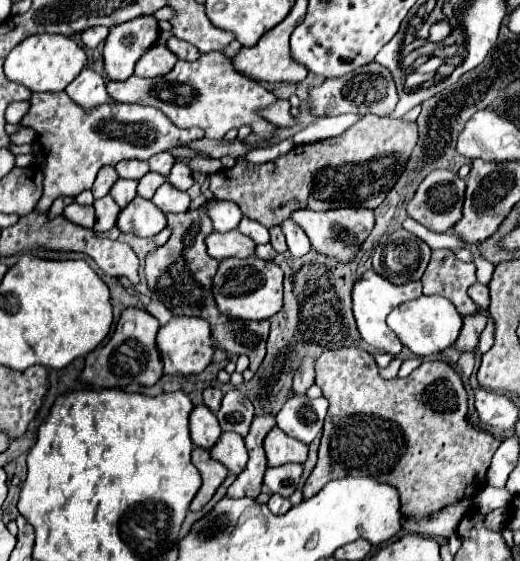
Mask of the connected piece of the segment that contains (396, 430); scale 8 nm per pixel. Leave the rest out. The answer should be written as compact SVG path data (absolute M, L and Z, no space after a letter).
M337 348L323 352L315 362L315 370L315 384L329 400L329 410L325 416L319 460L303 488L305 500L335 478L369 476L399 490L405 518L423 520L455 502L473 498L485 488L483 476L501 442L493 434L477 430L467 422L467 392L453 366L443 360L431 360L423 362L407 378L385 380L377 372L379 368L373 354L361 348Z

